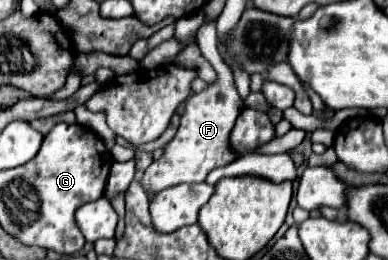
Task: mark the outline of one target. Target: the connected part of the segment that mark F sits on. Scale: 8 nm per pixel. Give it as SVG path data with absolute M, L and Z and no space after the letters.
M215 21L201 25L201 29L197 31L197 43L199 43L203 57L215 69L217 81L211 83L207 89L193 93L185 101L185 109L181 113L181 125L179 125L177 135L173 137L171 143L167 143L163 157L159 161L153 161L147 167L141 185L145 189L153 189L153 193L159 193L161 189L167 189L167 187L173 187L179 183L201 183L215 167L229 165L241 157L239 153L233 151L233 147L229 143L229 135L231 135L237 115L243 109L243 99L239 99L231 69L225 65L225 61L221 59L221 55L217 51Z

